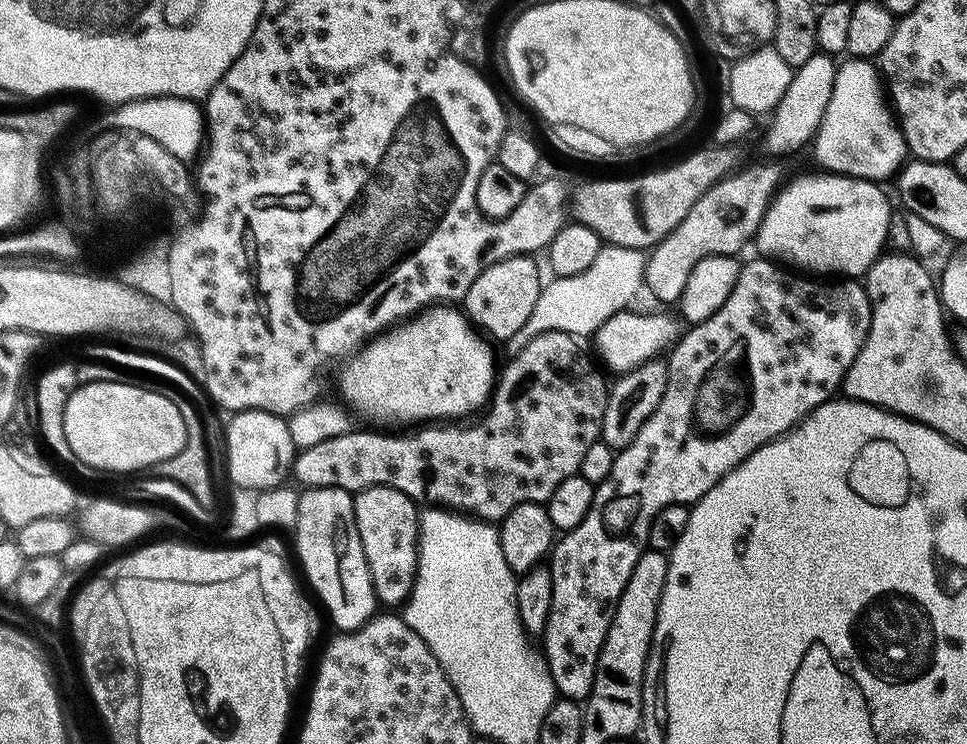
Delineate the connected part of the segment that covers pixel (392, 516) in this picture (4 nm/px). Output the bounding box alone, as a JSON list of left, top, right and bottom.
[355,488,421,610]

